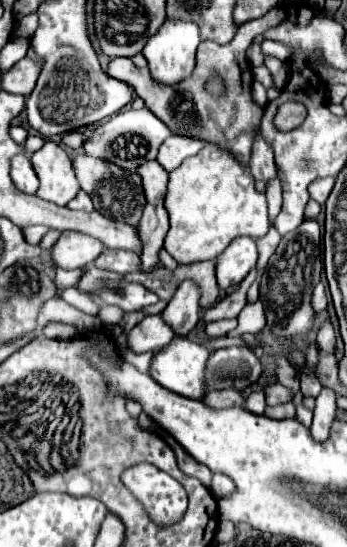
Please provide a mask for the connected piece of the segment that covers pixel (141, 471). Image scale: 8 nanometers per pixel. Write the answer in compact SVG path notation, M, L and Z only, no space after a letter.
M138 464L122 472L122 484L146 508L146 514L158 526L170 526L182 520L188 498L178 480L152 464Z

